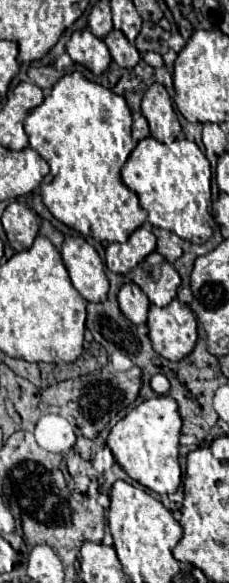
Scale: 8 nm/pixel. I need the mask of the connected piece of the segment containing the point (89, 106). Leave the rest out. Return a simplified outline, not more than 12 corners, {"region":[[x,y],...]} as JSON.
{"region":[[64,75],[28,113],[60,223],[126,243],[146,221],[120,177],[120,95]]}

